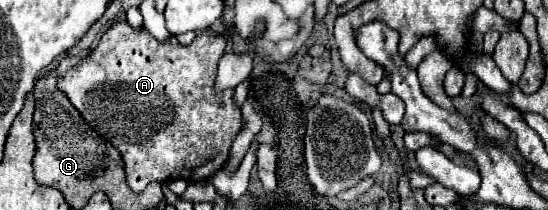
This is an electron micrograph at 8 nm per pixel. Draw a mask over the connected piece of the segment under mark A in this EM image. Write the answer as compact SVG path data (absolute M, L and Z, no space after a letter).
M114 23L100 39L98 47L78 65L68 69L58 87L68 95L72 105L82 113L90 127L98 129L122 155L126 185L138 193L150 181L184 179L202 183L226 163L232 139L242 127L240 109L232 101L232 93L214 93L214 69L218 57L226 49L222 35L208 37L200 33L190 47L182 47L176 37L168 45L158 43L144 29L132 31L128 23Z

